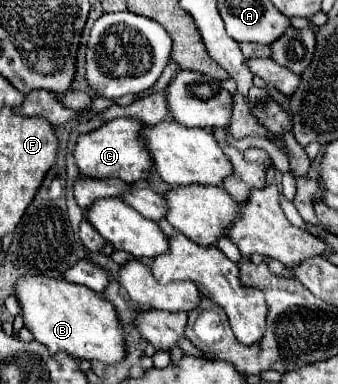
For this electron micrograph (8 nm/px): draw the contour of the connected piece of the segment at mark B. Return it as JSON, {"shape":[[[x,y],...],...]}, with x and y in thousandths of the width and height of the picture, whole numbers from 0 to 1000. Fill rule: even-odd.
{"shape":[[[71,721],[47,742],[47,773],[65,794],[71,846],[95,862],[107,888],[148,909],[148,919],[195,914],[219,935],[302,940],[308,951],[349,945],[373,930],[373,872],[343,799],[284,758],[201,737],[195,727]]]}

